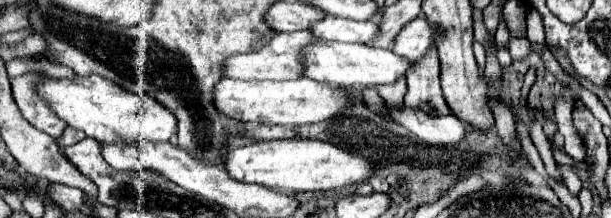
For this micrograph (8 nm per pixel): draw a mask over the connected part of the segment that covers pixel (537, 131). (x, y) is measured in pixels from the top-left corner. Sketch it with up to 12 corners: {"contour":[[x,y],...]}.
{"contour":[[542,125],[530,127],[532,142],[538,148],[546,172],[560,180],[558,166]]}

